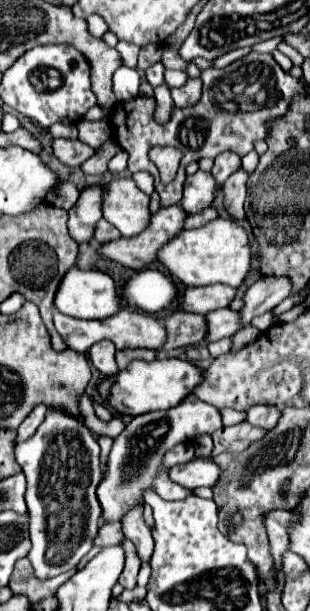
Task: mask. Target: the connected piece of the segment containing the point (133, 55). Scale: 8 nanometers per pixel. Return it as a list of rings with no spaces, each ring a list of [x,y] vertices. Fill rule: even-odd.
[[[118,42],[116,50],[120,52],[120,56],[124,60],[124,66],[132,66],[132,68],[136,66],[136,58],[138,58],[138,52],[140,52],[138,46],[134,46],[132,42]]]

